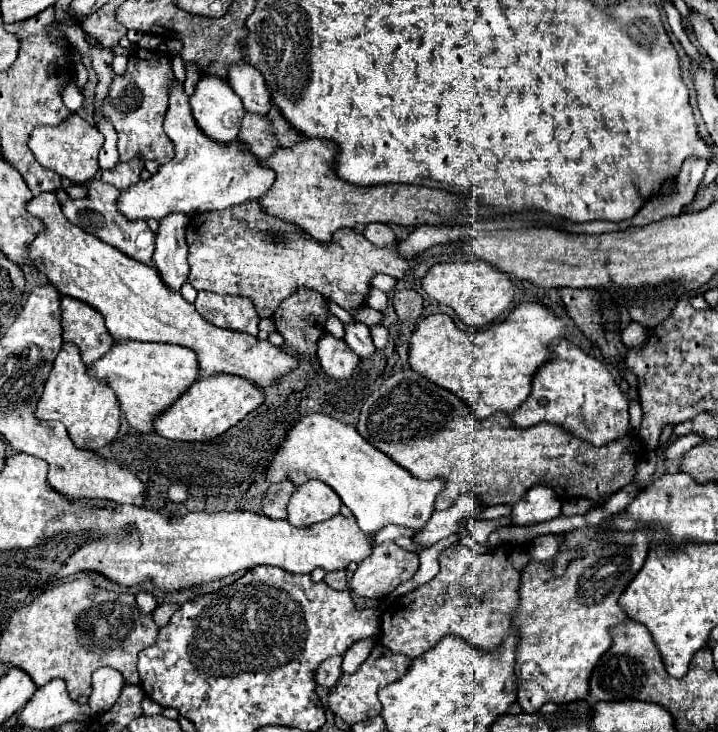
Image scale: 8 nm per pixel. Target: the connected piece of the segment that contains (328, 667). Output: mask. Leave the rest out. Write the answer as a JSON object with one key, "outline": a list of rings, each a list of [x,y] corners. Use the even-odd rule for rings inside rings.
{"outline":[[[331,656],[331,658],[327,658],[327,660],[319,666],[319,670],[317,670],[317,674],[315,674],[317,684],[319,684],[319,686],[333,688],[333,686],[337,684],[339,676],[343,674],[343,672],[341,672],[341,664],[343,664],[343,656]]]}

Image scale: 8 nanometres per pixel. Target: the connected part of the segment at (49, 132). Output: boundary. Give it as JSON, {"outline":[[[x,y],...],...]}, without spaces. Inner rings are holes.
{"outline":[[[69,114],[59,126],[37,126],[29,138],[29,148],[39,160],[39,164],[57,172],[63,178],[69,178],[75,184],[85,184],[95,176],[99,168],[97,156],[101,146],[103,134],[79,114]]]}

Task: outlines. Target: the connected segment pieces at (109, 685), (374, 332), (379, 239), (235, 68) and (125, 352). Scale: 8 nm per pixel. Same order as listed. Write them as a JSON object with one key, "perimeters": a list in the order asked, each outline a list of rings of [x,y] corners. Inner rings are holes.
{"perimeters":[[[[99,668],[93,674],[93,692],[89,696],[89,706],[93,714],[107,712],[119,698],[121,688],[125,686],[119,672],[109,672],[109,668]]],[[[373,326],[371,328],[371,336],[373,336],[373,342],[379,350],[383,350],[383,346],[387,346],[387,340],[389,340],[389,332],[385,326]]],[[[379,222],[369,224],[363,234],[365,234],[365,236],[369,238],[369,242],[373,242],[375,246],[385,246],[385,244],[393,244],[393,242],[395,242],[395,234],[393,234],[393,230],[391,230],[387,224],[379,224]]],[[[247,62],[233,64],[227,74],[227,82],[235,90],[235,94],[243,100],[247,112],[267,114],[269,108],[273,106],[271,90],[267,90],[263,74],[257,68],[249,66]]],[[[121,342],[113,346],[101,360],[91,364],[89,374],[107,382],[115,390],[123,416],[133,428],[153,434],[153,420],[171,408],[199,378],[199,360],[193,350],[183,346]]]]}

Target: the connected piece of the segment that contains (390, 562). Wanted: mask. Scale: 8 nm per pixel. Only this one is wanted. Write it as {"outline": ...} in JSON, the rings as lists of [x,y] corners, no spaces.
{"outline":[[[393,540],[375,546],[371,556],[359,562],[351,590],[363,598],[385,598],[393,588],[411,580],[419,570],[419,554],[399,548]]]}

